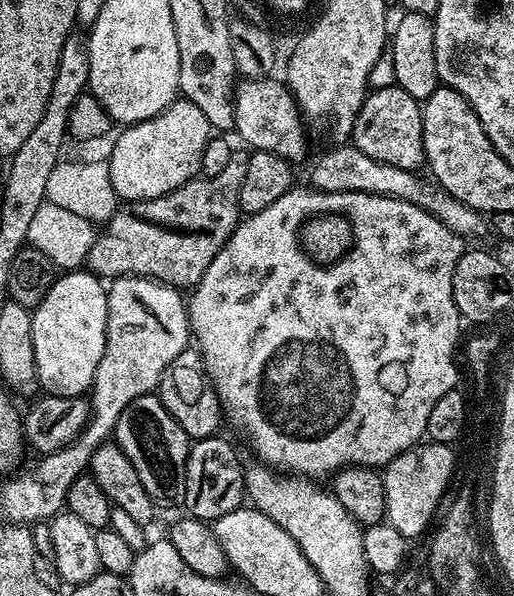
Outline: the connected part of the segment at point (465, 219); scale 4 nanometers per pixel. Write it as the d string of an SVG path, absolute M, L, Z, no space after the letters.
M340 143L334 149L328 150L322 154L318 161L313 165L310 171L311 186L324 193L341 193L342 191L358 191L359 193L382 194L390 198L400 198L404 202L414 203L416 206L422 207L428 213L433 213L444 226L450 227L450 231L454 231L460 237L471 239L472 236L481 233L483 227L483 216L476 212L475 209L470 208L466 204L462 204L460 200L454 200L444 189L437 187L433 182L428 183L426 180L418 177L420 176L413 170L390 167L389 164L380 163L377 160L371 159L368 155L359 151L357 147L351 143Z

